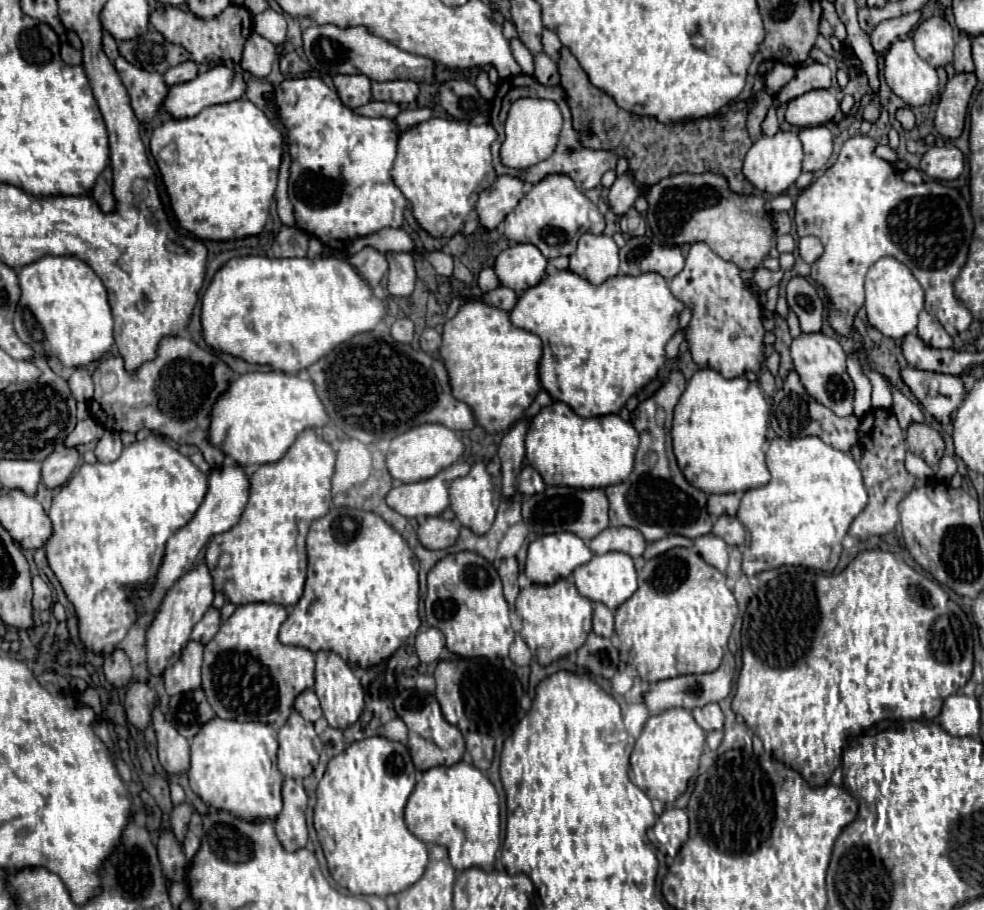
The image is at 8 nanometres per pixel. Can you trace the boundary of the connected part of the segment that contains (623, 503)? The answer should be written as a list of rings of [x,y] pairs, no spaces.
[[[674,370],[670,374],[670,380],[648,400],[640,402],[638,408],[632,412],[632,426],[640,434],[640,446],[636,450],[636,462],[630,478],[622,484],[614,484],[606,488],[606,496],[610,502],[610,526],[630,526],[642,532],[646,542],[660,540],[670,534],[680,534],[690,540],[704,536],[712,530],[712,520],[706,512],[706,494],[696,490],[692,484],[688,484],[682,476],[682,480],[674,478],[674,472],[666,458],[666,428],[658,426],[656,422],[656,410],[662,408],[666,412],[666,418],[672,418],[674,406],[680,398],[680,386],[684,390],[686,380],[680,370]]]

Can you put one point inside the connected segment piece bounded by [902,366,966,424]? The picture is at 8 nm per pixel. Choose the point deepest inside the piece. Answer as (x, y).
(940, 394)

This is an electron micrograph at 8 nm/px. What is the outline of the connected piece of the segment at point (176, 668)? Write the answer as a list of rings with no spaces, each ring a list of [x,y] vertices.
[[[188,642],[182,658],[174,666],[166,668],[166,672],[164,672],[164,684],[166,684],[166,692],[170,696],[200,688],[202,650],[204,650],[202,644]]]

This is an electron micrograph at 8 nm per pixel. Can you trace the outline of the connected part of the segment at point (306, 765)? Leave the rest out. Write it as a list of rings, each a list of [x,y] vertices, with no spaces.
[[[296,710],[290,714],[288,722],[280,728],[278,744],[280,744],[278,770],[286,778],[310,776],[324,748],[322,740],[314,732],[312,722],[304,720]]]

